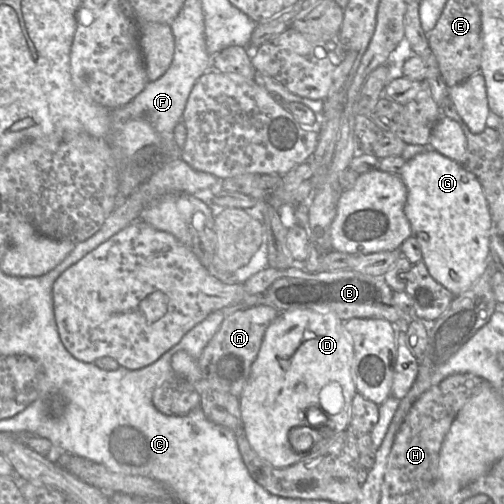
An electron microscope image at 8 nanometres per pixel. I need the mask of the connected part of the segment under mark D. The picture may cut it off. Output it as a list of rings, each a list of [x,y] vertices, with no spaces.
[[[309,309],[280,312],[268,326],[254,360],[250,375],[240,396],[242,430],[252,449],[264,460],[277,468],[294,465],[313,454],[297,453],[289,442],[289,432],[296,427],[327,427],[334,435],[347,430],[350,422],[351,404],[357,394],[351,373],[354,349],[344,323],[334,313]]]

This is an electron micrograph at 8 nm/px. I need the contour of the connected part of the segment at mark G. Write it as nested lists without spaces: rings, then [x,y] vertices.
[[[432,148],[407,161],[400,172],[407,188],[404,213],[432,278],[454,297],[469,290],[490,258],[493,221],[479,179]]]

